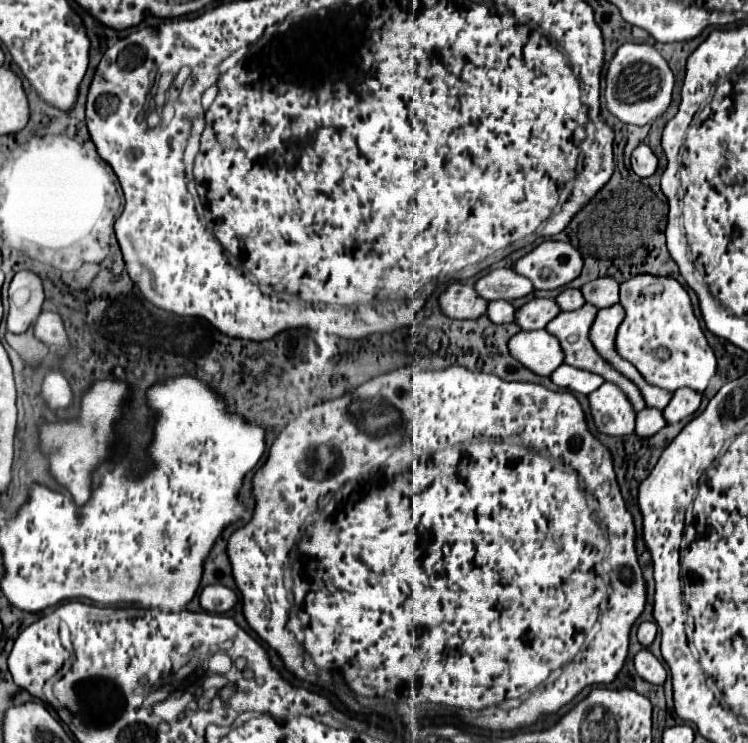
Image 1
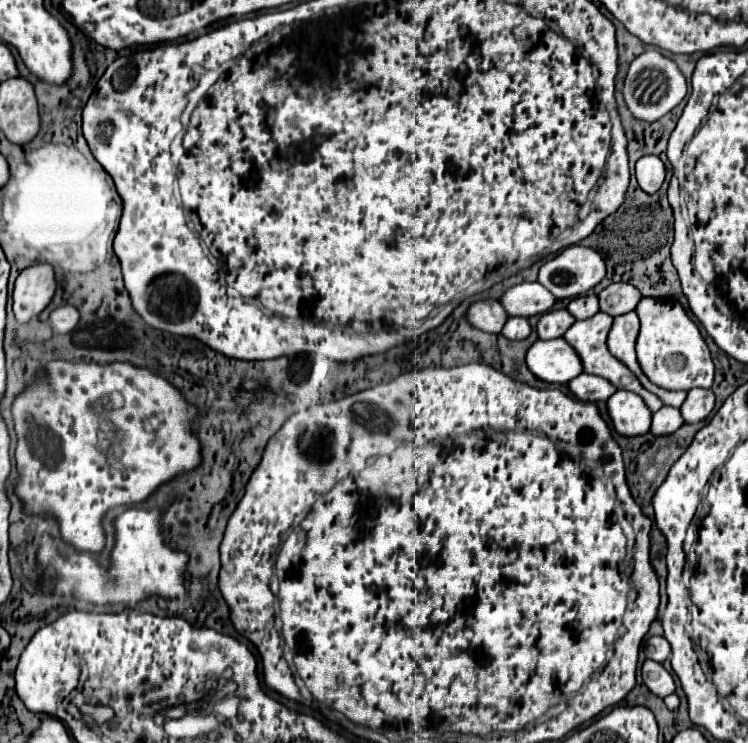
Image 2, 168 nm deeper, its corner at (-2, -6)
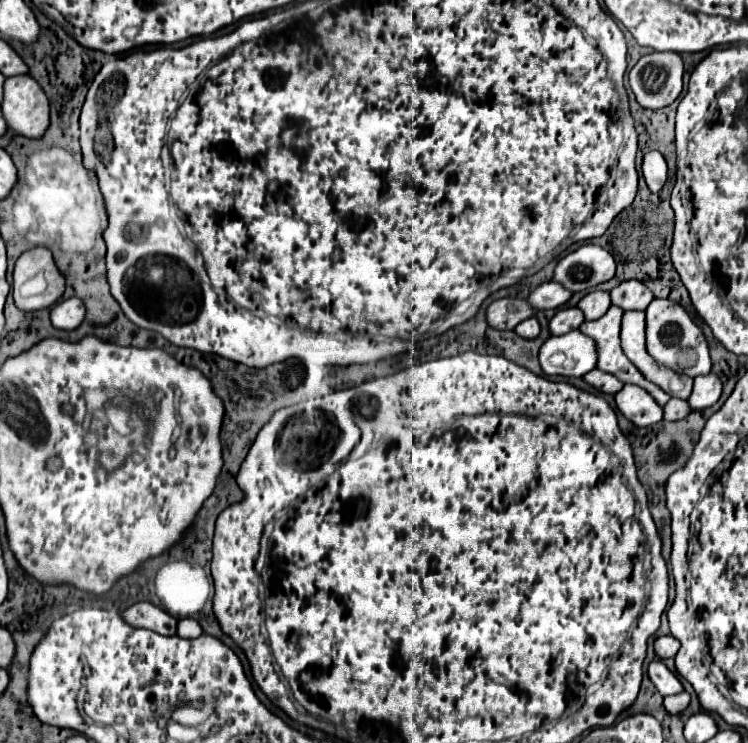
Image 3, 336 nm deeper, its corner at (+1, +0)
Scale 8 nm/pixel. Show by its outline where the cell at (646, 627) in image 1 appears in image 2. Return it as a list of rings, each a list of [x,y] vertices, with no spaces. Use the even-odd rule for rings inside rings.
[[[649,637],[649,639],[645,641],[645,649],[643,649],[643,651],[645,651],[647,659],[659,661],[659,663],[663,663],[663,661],[669,657],[669,653],[671,653],[669,643],[667,643],[665,637]]]

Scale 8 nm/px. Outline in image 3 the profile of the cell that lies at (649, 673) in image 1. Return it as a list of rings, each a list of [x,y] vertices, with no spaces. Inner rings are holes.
[[[654,659],[648,667],[648,677],[650,681],[656,685],[658,693],[662,693],[664,697],[666,695],[676,695],[676,693],[682,693],[684,687],[680,683],[680,679],[660,661],[660,659]]]

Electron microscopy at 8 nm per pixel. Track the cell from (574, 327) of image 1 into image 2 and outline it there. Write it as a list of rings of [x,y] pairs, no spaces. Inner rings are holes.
[[[599,311],[597,315],[589,317],[589,319],[585,319],[585,321],[575,321],[573,327],[569,327],[569,331],[565,331],[563,339],[565,339],[567,343],[571,343],[571,347],[573,347],[573,349],[577,351],[577,355],[581,357],[581,365],[583,365],[583,371],[585,371],[585,373],[597,375],[597,377],[605,377],[605,379],[607,379],[609,383],[613,383],[617,389],[625,389],[625,391],[633,391],[633,393],[641,395],[643,401],[645,401],[645,405],[647,405],[653,413],[659,411],[659,409],[663,407],[663,403],[661,403],[653,393],[649,393],[649,391],[637,381],[637,377],[635,377],[621,361],[617,361],[617,359],[609,353],[605,339],[607,339],[607,331],[609,331],[611,323],[613,323],[613,317]]]

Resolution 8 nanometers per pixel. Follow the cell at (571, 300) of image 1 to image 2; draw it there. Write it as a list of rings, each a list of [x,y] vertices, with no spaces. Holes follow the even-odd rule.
[[[589,293],[589,295],[575,297],[575,299],[569,301],[567,309],[569,309],[569,313],[571,313],[575,319],[589,319],[589,317],[593,317],[593,315],[599,311],[597,295]]]

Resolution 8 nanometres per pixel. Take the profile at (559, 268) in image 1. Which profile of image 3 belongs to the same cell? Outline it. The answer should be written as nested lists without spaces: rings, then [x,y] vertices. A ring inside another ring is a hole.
[[[582,245],[558,261],[554,269],[554,281],[562,283],[570,291],[586,291],[610,281],[614,273],[616,261],[610,251],[598,245]]]

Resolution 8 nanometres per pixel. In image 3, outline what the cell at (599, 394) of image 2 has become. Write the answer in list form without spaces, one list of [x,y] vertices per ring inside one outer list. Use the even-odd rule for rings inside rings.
[[[594,369],[594,371],[586,373],[584,375],[584,381],[590,383],[592,387],[596,387],[602,393],[608,393],[608,395],[616,395],[624,387],[624,383],[618,377],[610,375],[610,373],[604,373],[600,369]]]

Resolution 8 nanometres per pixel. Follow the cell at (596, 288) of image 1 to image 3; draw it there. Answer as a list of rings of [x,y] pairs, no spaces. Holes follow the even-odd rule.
[[[624,281],[618,287],[614,287],[610,295],[612,295],[612,303],[626,311],[628,309],[644,311],[654,299],[654,293],[640,281]]]

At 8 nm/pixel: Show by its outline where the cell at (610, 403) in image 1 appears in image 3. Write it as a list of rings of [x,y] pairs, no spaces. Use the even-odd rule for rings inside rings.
[[[624,385],[624,389],[616,395],[616,405],[620,413],[638,427],[654,425],[664,417],[662,407],[654,401],[654,397],[638,385]]]

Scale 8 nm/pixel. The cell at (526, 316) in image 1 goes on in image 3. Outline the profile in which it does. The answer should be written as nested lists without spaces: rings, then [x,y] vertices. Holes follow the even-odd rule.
[[[568,307],[558,311],[552,321],[550,321],[550,333],[552,335],[564,335],[568,331],[578,329],[578,325],[582,325],[584,321],[584,313],[578,307]]]

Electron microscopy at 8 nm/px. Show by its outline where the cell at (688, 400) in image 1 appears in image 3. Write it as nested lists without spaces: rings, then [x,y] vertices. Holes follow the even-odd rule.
[[[714,373],[700,375],[694,379],[694,389],[688,403],[692,409],[706,409],[720,399],[720,393],[722,393],[722,381],[718,375]]]

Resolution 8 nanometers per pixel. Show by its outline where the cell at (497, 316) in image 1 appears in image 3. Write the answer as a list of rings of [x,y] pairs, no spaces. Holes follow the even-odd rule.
[[[530,317],[530,319],[522,321],[514,331],[524,339],[536,339],[540,335],[540,325],[538,325],[536,317]]]

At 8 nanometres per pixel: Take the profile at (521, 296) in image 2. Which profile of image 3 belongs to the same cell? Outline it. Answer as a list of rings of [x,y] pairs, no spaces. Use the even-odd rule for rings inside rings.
[[[548,281],[548,283],[542,283],[540,287],[536,287],[530,293],[528,301],[536,309],[558,309],[558,307],[566,305],[570,297],[572,297],[570,289],[558,285],[556,281]]]

